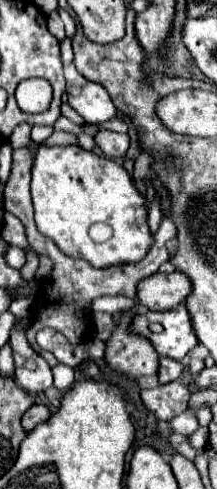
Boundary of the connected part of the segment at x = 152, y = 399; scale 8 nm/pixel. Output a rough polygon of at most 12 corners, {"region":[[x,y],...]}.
{"region":[[179,381],[141,391],[159,421],[187,409],[189,389]]}

